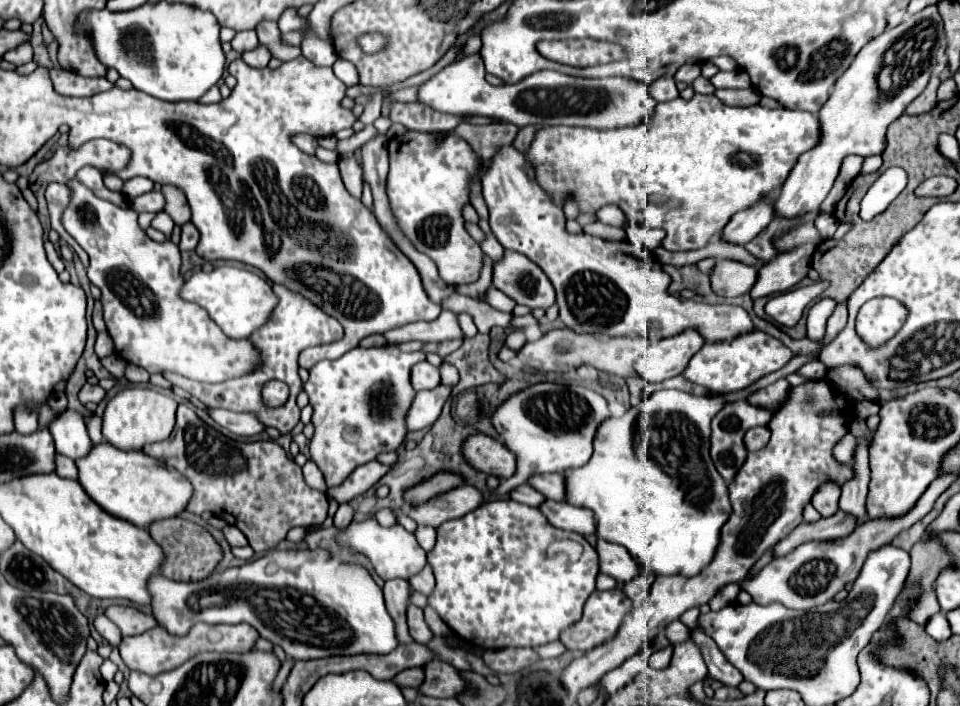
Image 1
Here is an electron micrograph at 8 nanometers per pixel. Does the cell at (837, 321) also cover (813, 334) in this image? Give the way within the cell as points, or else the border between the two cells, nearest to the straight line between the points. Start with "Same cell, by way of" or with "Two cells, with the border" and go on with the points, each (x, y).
Two cells, with the border (821, 342), (825, 336), (828, 318), (834, 313), (837, 303)

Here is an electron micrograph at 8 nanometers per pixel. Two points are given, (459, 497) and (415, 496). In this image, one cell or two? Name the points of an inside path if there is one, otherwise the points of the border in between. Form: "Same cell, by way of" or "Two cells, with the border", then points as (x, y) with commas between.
Two cells, with the border (405, 508), (421, 506), (432, 500), (432, 498), (441, 496), (465, 484)

